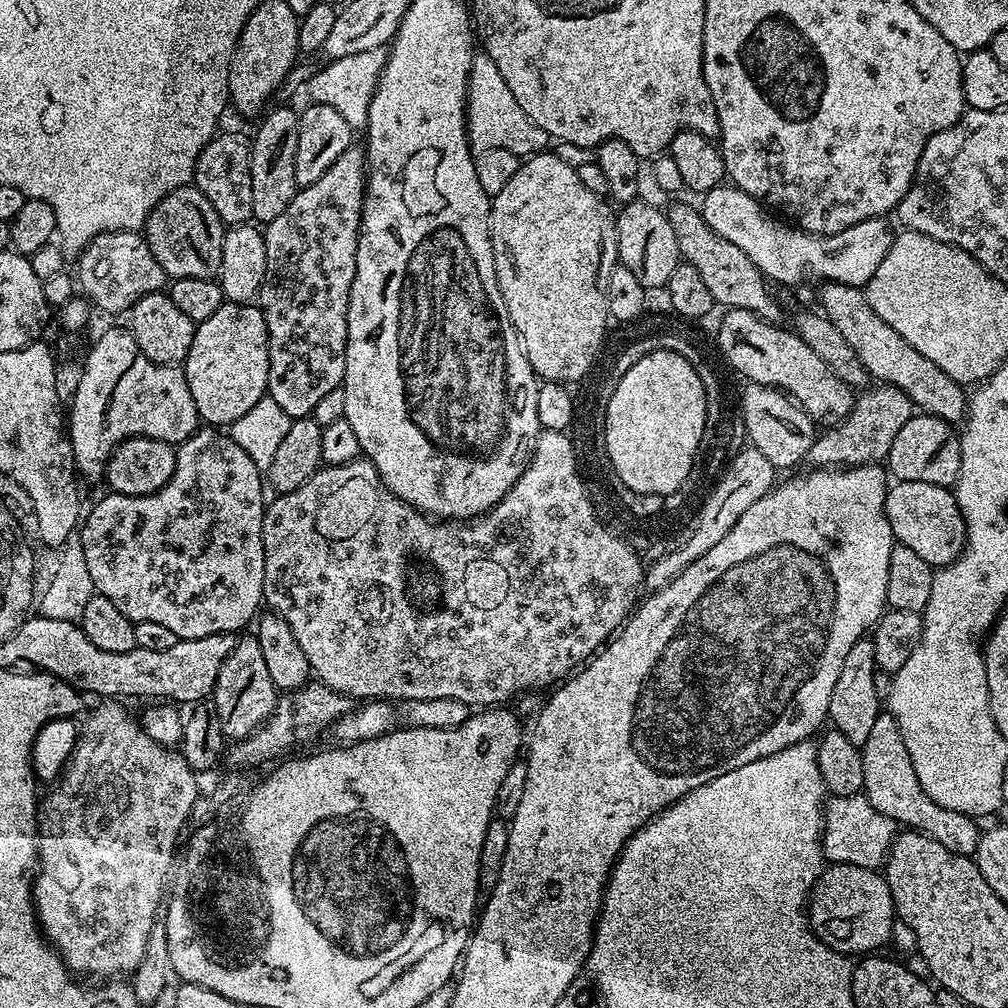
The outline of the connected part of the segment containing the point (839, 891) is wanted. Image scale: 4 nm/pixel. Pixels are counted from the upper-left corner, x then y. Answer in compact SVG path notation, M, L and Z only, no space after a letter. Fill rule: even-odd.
M832 864L821 871L816 880L816 885L808 898L807 906L808 927L814 935L826 946L830 946L835 952L853 954L872 954L887 942L892 936L892 920L897 919L896 907L890 894L890 886L884 881L879 871L862 866L850 866L849 864Z

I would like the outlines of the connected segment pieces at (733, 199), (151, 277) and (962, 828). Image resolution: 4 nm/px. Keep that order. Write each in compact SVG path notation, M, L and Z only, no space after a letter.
M721 186L703 193L702 211L704 221L726 242L734 242L754 266L769 281L780 284L800 284L813 276L816 282L849 284L855 288L864 288L874 278L886 250L890 250L894 231L887 219L875 216L858 222L838 234L813 236L811 232L785 222L779 215L773 214L760 201L735 186Z
M139 231L99 232L79 253L78 288L91 301L93 309L127 313L146 294L161 291L170 278L158 266L158 258L150 254L148 241Z
M884 710L878 718L874 718L874 726L870 729L870 738L860 748L862 754L863 791L866 793L870 806L878 810L878 814L886 814L886 818L895 820L897 825L905 829L921 832L934 842L942 842L946 850L954 850L963 856L975 857L976 847L982 835L973 817L946 810L946 806L938 806L922 790L918 782L918 774L914 774L914 762L910 762L910 750L906 750L906 742L896 729L896 720L891 712Z

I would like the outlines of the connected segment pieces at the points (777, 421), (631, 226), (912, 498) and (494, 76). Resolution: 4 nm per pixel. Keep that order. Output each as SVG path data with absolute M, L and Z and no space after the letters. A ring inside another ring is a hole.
M751 382L743 385L744 393L740 396L740 408L744 411L744 428L748 431L747 443L762 450L764 457L777 470L792 468L799 460L807 457L810 446L816 442L818 428L814 421L800 409L792 397L778 388Z
M637 198L623 205L615 213L615 218L616 255L619 263L626 265L634 273L634 278L642 282L645 290L663 289L670 274L674 274L674 270L682 262L678 238L674 238L674 226L670 226L667 211Z
M896 480L889 487L884 513L890 522L895 543L910 546L914 554L926 558L930 565L951 564L964 546L964 519L956 505L956 493L951 487Z
M476 54L472 57L472 69L468 75L468 146L473 153L491 148L510 150L510 154L521 158L535 156L549 147L550 138L546 130L542 130L518 106L510 86L506 86L506 78L498 71L498 66L489 56Z

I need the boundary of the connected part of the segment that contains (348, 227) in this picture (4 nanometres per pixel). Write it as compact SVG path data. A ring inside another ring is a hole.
M353 146L342 153L318 182L299 189L290 206L263 229L266 274L260 287L258 307L268 327L267 395L291 418L311 417L318 401L344 382L348 303L356 269L365 183L366 152L363 147Z

